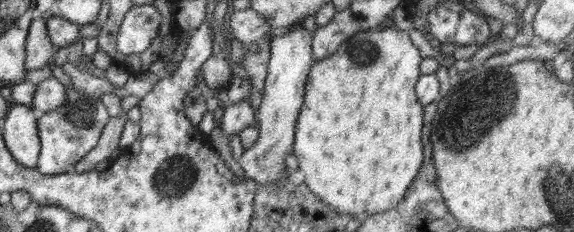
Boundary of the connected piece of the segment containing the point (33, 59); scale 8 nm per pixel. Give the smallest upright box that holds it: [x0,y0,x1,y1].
[26,17,57,69]

